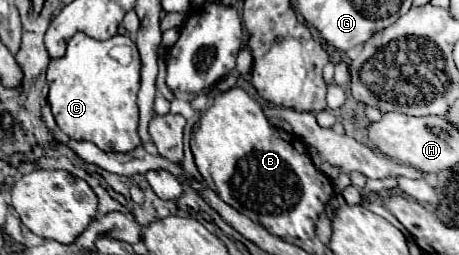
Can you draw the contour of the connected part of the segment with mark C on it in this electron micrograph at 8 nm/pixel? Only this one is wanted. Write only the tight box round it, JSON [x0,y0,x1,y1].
[47,33,139,153]

